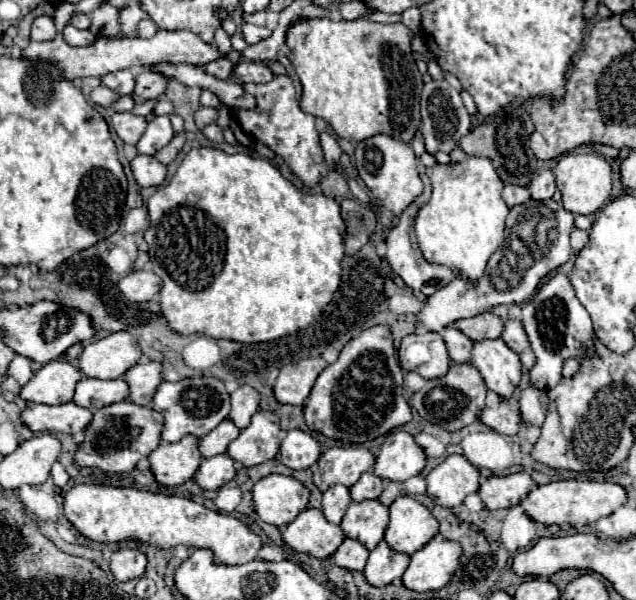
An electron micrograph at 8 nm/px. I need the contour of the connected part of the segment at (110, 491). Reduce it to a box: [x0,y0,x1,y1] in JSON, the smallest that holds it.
[63,484,263,564]

